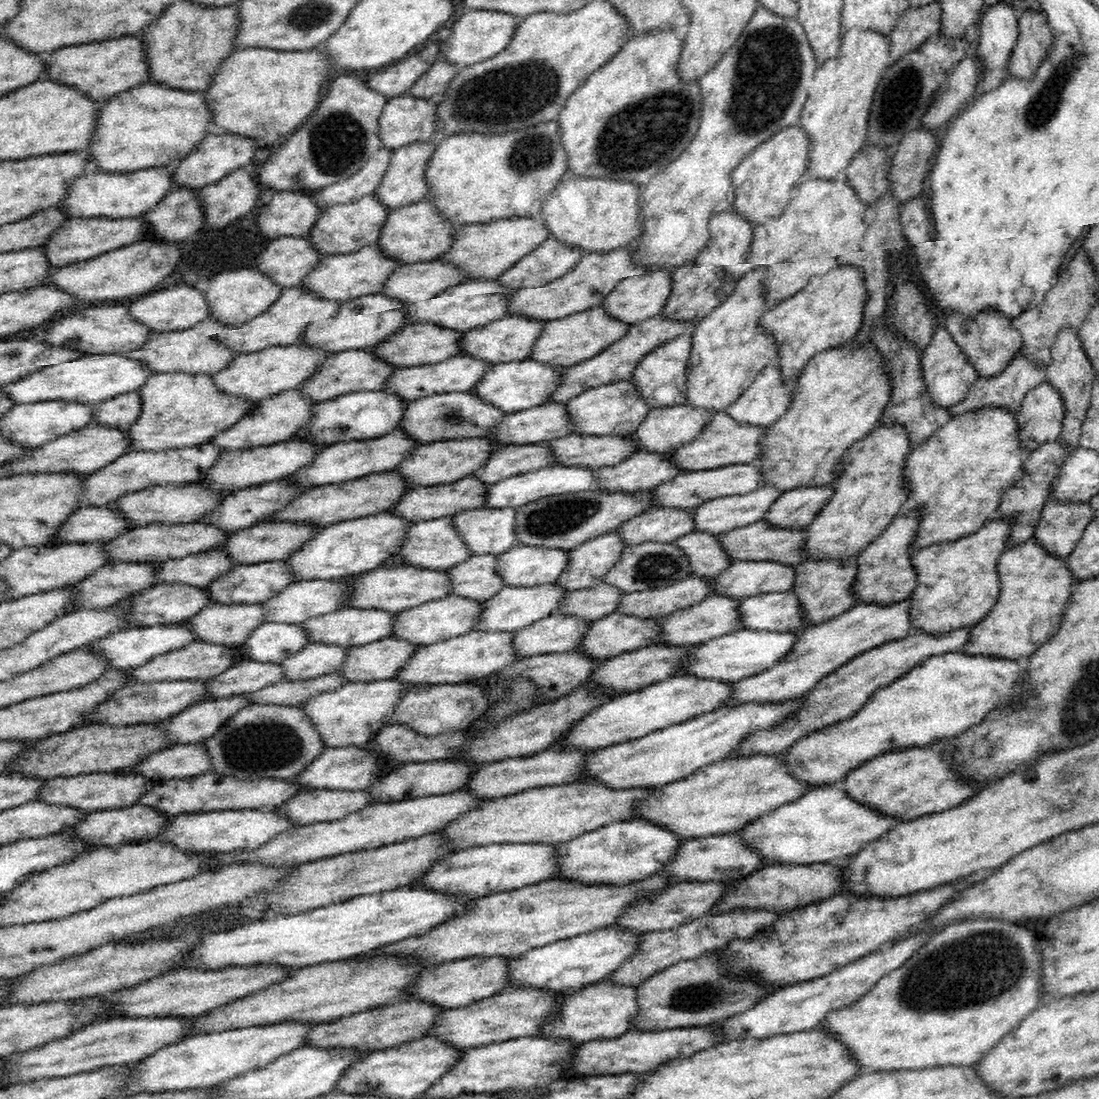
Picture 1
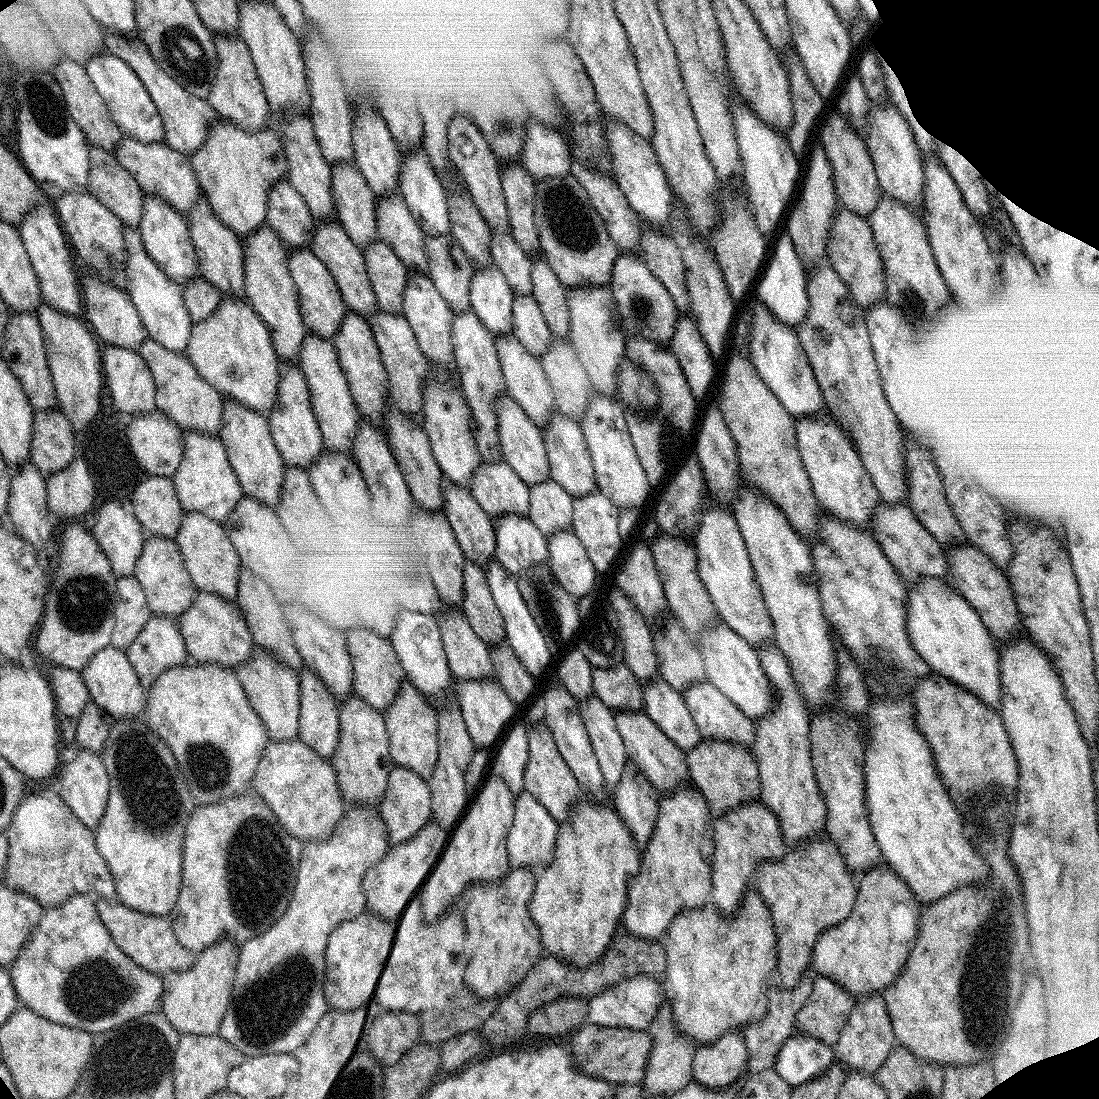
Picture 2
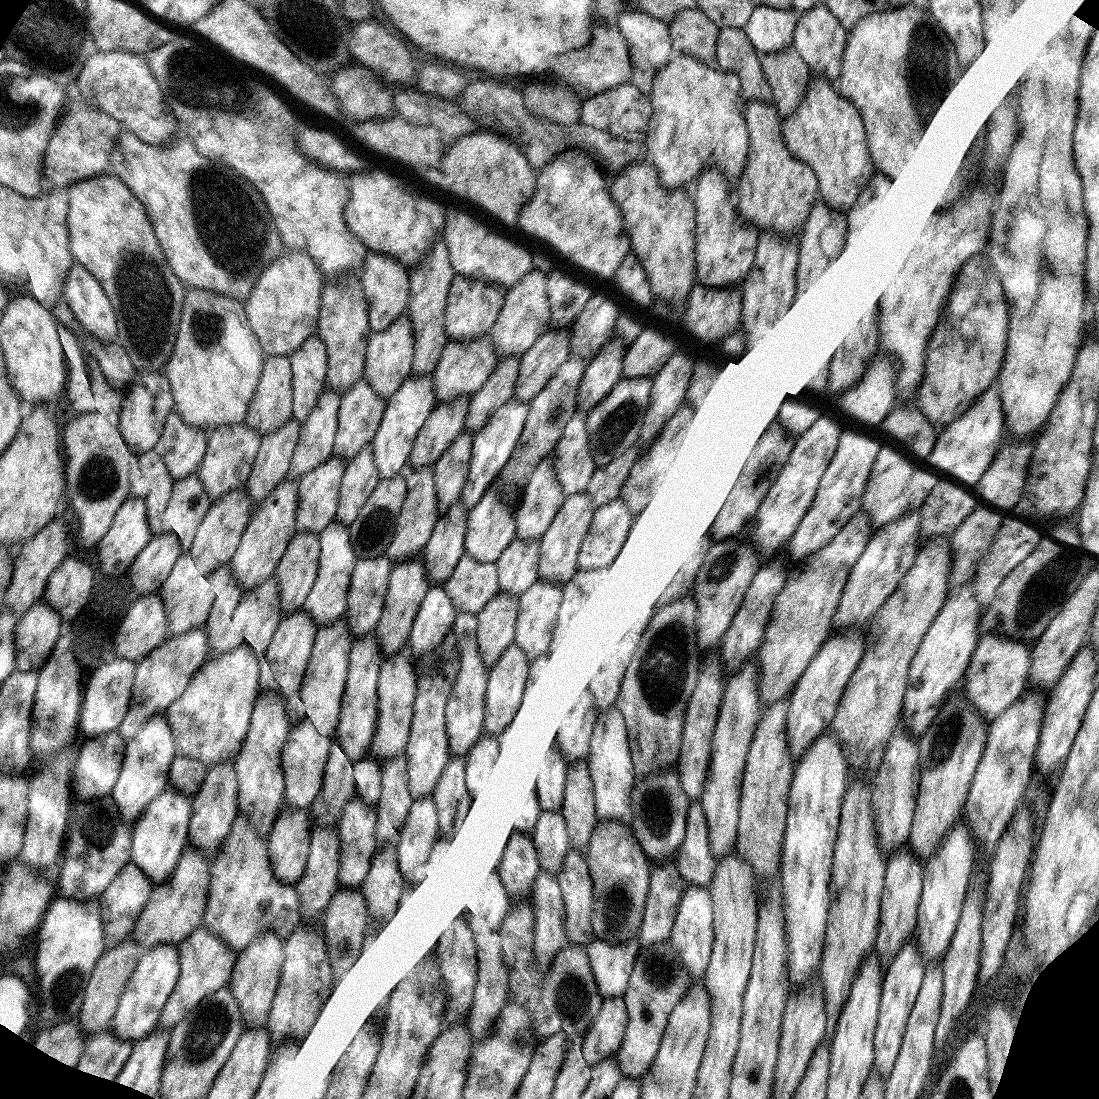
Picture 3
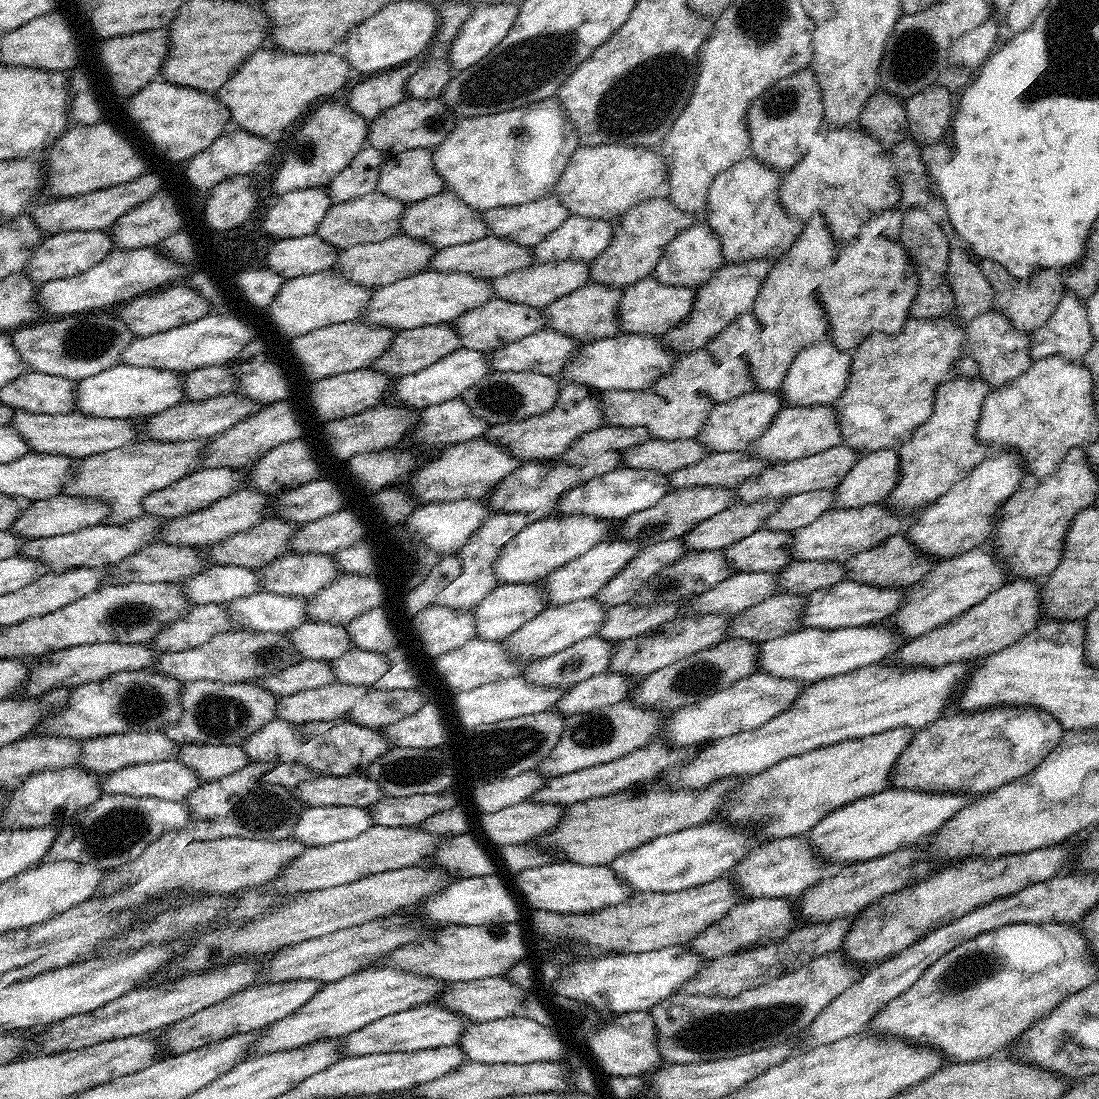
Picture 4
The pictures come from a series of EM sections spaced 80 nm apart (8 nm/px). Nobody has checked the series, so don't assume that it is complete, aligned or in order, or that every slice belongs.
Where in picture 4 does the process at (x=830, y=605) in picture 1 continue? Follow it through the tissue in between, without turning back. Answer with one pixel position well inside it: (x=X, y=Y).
(x=891, y=564)

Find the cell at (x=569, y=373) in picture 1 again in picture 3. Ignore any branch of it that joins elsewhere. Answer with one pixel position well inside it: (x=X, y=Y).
(x=430, y=282)

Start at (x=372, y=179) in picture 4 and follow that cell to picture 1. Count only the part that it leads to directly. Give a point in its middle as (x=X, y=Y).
(x=367, y=179)

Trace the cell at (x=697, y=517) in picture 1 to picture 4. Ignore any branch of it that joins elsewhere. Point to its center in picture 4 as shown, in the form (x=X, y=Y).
(x=797, y=511)

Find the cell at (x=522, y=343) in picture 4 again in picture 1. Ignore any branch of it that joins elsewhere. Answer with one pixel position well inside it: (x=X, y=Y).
(x=460, y=374)

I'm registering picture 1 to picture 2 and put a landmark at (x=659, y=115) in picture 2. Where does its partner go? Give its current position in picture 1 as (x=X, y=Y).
(x=223, y=877)

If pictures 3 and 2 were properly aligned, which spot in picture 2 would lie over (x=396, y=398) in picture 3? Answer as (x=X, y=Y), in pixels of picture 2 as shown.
(x=428, y=708)

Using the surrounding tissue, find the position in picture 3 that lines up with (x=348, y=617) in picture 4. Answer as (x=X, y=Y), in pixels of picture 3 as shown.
(x=468, y=783)

